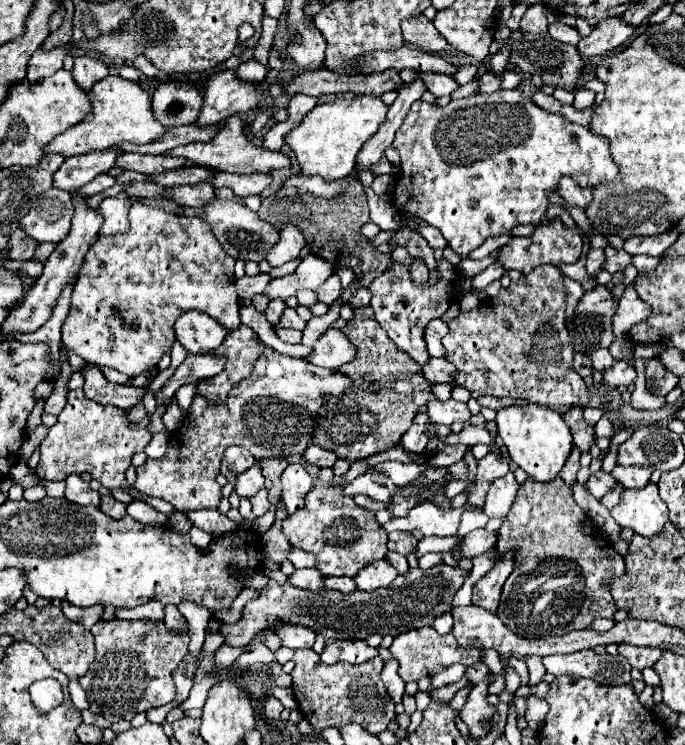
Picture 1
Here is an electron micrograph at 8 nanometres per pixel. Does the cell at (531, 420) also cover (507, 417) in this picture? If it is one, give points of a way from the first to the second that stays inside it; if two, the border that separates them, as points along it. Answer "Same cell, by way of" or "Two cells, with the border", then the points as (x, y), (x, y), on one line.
Same cell, by way of (520, 430)

